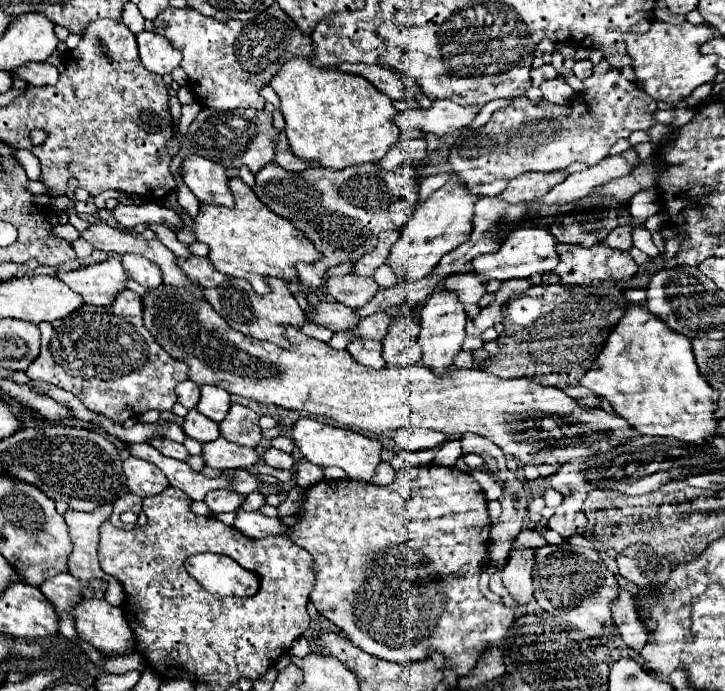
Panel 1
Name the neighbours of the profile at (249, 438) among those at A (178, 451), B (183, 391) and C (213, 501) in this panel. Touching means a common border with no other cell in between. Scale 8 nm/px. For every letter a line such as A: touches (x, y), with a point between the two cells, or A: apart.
A: apart
B: apart
C: apart

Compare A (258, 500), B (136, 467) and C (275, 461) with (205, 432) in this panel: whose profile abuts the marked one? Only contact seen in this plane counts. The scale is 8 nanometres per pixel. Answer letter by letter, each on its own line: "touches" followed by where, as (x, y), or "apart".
A: apart
B: apart
C: apart

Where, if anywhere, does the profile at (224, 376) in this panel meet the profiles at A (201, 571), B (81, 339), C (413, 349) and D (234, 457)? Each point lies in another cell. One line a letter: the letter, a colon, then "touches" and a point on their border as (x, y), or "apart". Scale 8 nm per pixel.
A: apart
B: touches (159, 344)
C: touches (402, 366)
D: apart

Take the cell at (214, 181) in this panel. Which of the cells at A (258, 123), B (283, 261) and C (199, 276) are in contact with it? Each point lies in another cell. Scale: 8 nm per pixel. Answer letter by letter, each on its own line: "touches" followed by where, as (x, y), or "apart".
A: touches (211, 160)
B: touches (220, 203)
C: apart

